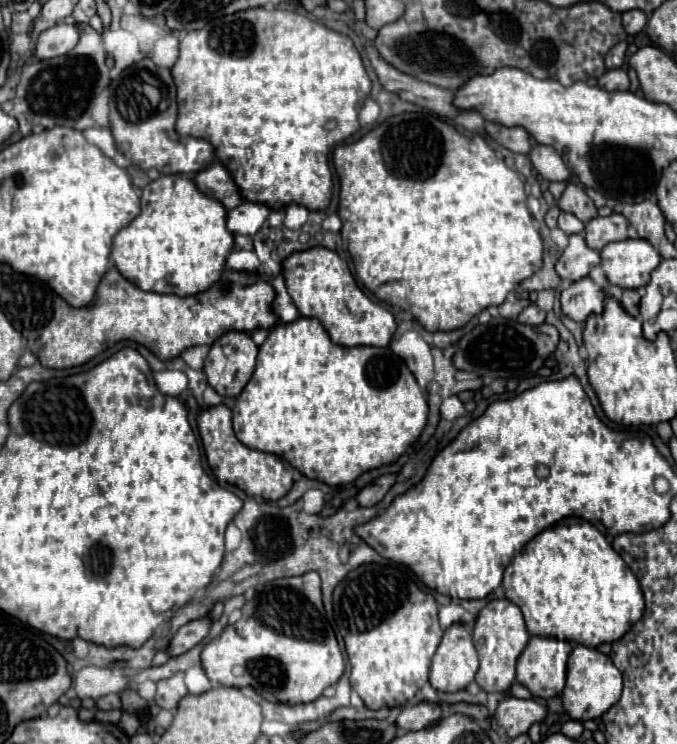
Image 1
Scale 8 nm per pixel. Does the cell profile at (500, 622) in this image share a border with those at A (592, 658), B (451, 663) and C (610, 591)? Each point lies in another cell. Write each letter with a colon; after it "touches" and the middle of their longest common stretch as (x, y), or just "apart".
A: apart
B: touches (477, 654)
C: touches (521, 613)

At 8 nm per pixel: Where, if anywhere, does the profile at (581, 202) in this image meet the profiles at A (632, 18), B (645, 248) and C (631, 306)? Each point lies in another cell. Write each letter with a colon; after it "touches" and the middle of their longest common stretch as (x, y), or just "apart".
A: apart
B: apart
C: apart

